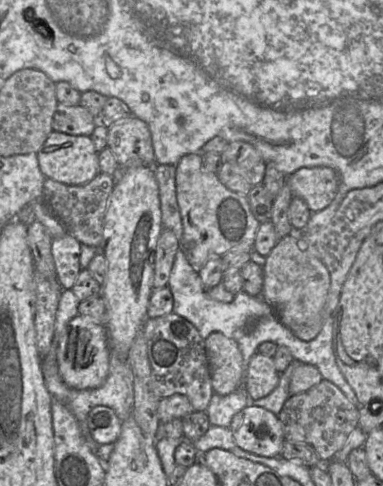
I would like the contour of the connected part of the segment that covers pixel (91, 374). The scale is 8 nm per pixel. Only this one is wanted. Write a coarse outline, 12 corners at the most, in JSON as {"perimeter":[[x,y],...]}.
{"perimeter":[[79,313],[59,335],[59,375],[100,387],[111,357],[106,325]]}

